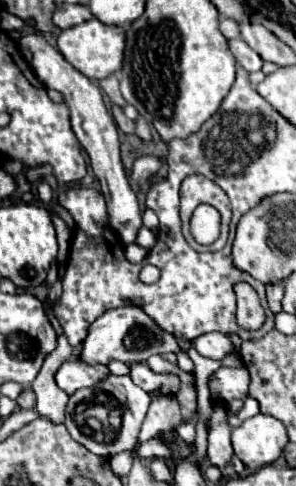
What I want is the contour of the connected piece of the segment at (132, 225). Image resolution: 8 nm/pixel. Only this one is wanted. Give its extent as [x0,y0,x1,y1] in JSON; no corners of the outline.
[18,33,142,245]

